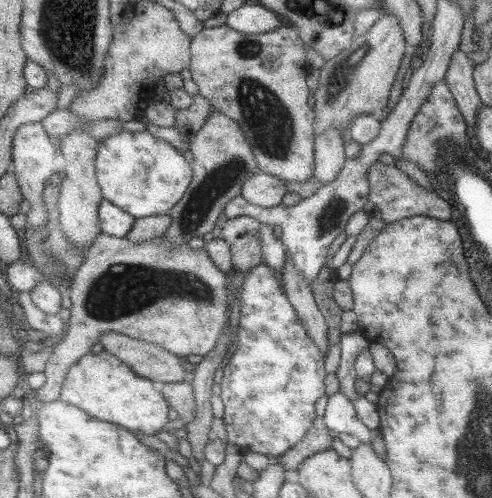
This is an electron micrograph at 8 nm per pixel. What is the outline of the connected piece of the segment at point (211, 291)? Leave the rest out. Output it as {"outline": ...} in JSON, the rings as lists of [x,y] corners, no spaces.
{"outline":[[[100,231],[86,252],[85,260],[76,271],[68,291],[72,299],[72,307],[69,309],[70,320],[66,323],[61,342],[53,348],[45,366],[46,382],[30,394],[31,399],[44,404],[58,401],[70,367],[82,356],[90,353],[98,338],[108,332],[154,343],[180,358],[190,354],[204,356],[214,350],[222,330],[230,322],[227,308],[228,278],[226,273],[212,263],[205,247],[192,249],[187,244],[173,246],[169,240],[162,240],[161,237],[132,242],[127,237],[110,236]]]}

